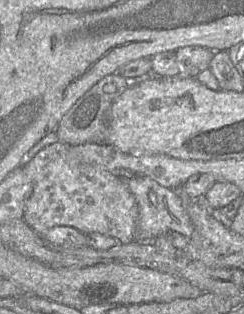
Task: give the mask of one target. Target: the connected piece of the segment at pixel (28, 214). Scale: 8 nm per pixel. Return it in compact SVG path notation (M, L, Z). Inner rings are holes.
M58 141L22 164L33 182L22 219L39 235L55 226L69 226L85 235L100 233L123 244L135 241L138 204L127 184L98 165L68 155L71 147Z

